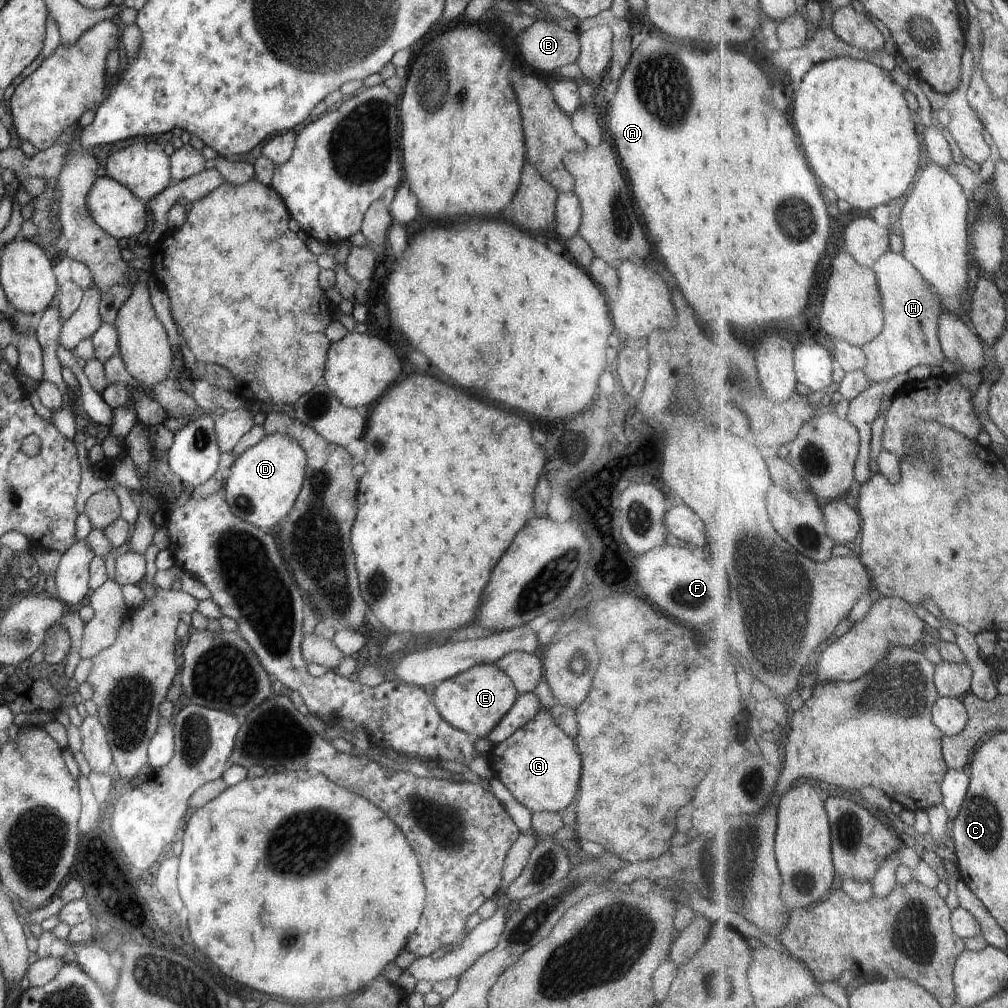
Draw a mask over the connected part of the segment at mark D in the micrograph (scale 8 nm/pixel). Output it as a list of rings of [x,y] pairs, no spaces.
[[[269,433],[236,456],[220,494],[239,520],[260,529],[271,528],[291,510],[303,482],[305,465],[306,454],[298,442],[286,434]]]

